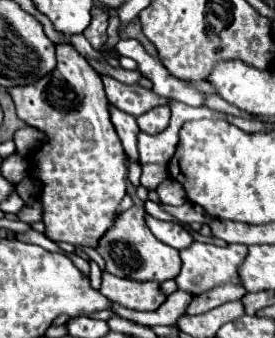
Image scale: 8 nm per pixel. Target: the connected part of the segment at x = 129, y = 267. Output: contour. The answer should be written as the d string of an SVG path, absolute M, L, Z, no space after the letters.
M131 207L115 215L115 225L107 229L107 235L99 239L97 253L105 259L105 271L133 281L157 281L163 283L167 279L175 279L181 269L181 257L177 249L163 245L145 223L145 209Z

